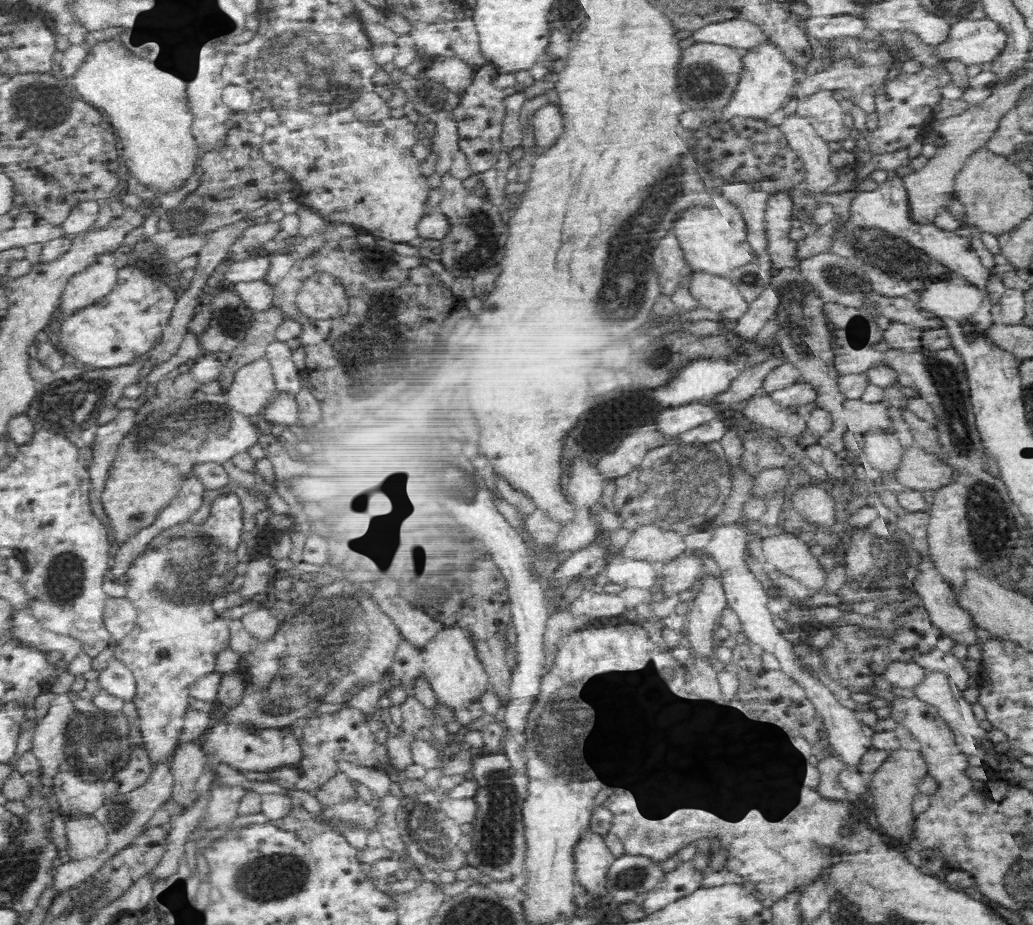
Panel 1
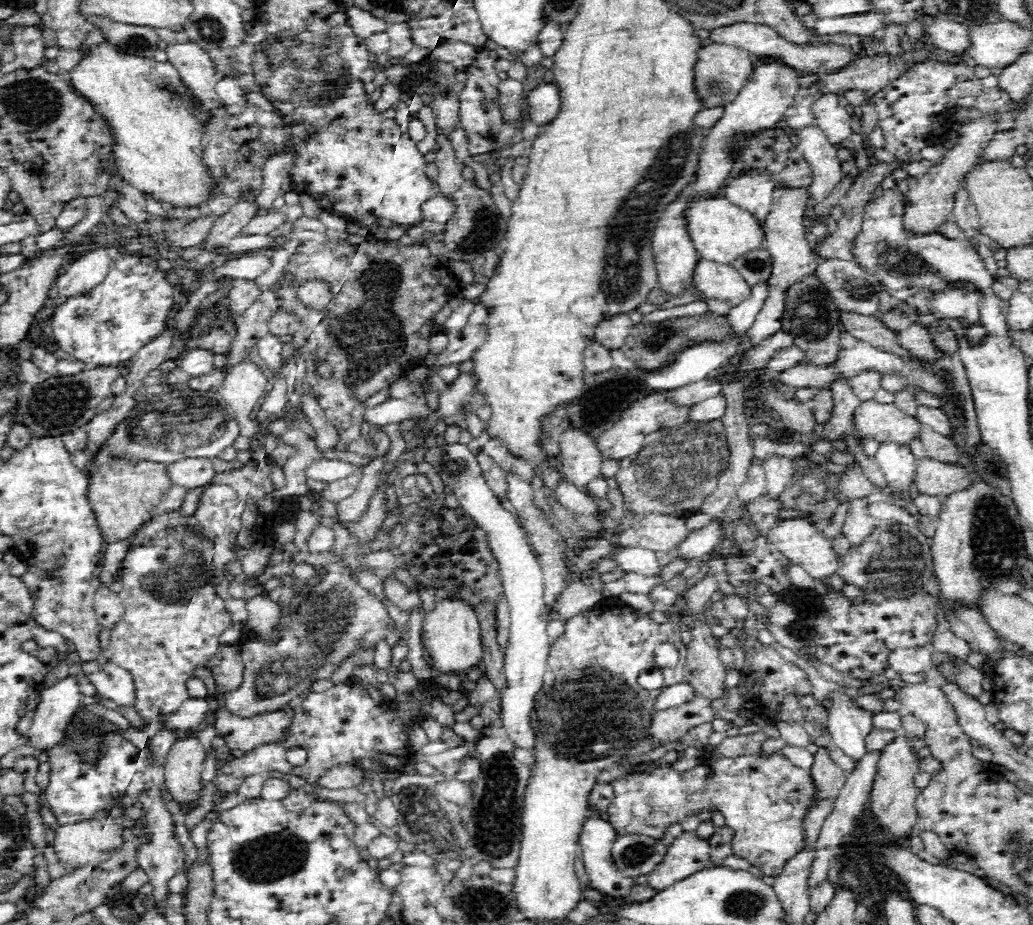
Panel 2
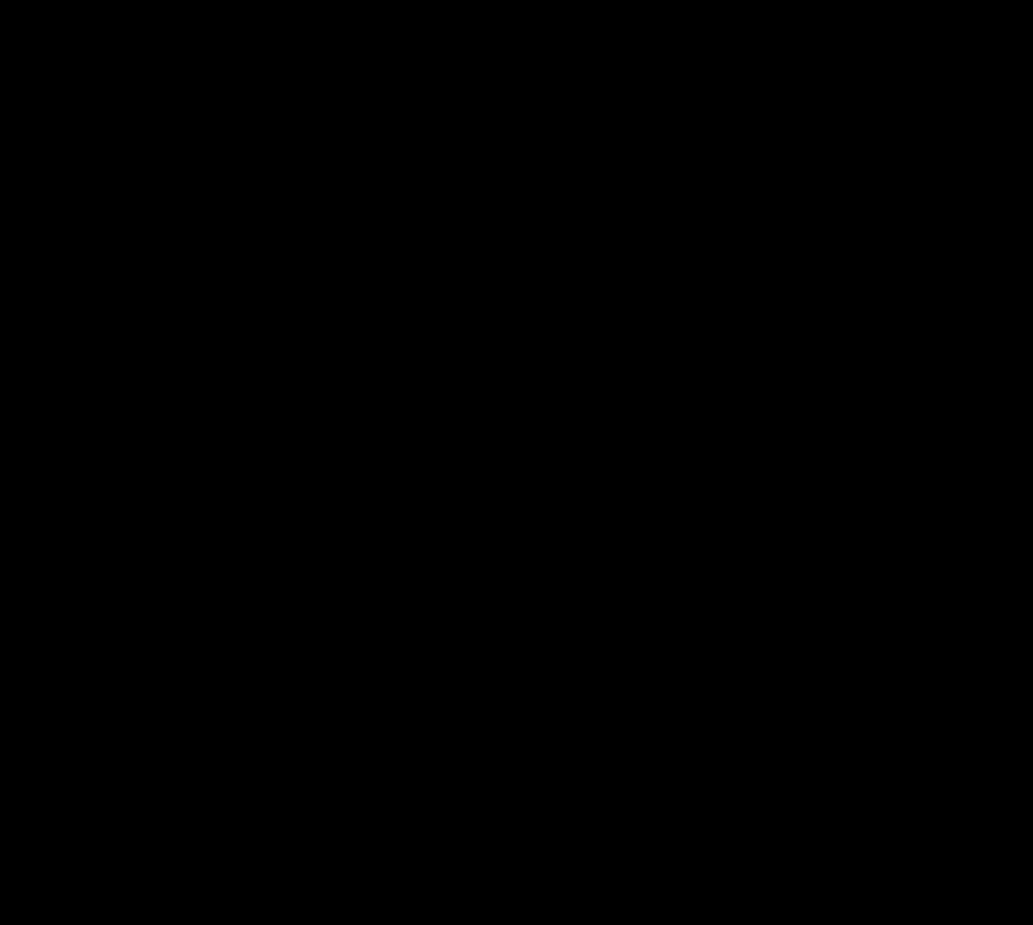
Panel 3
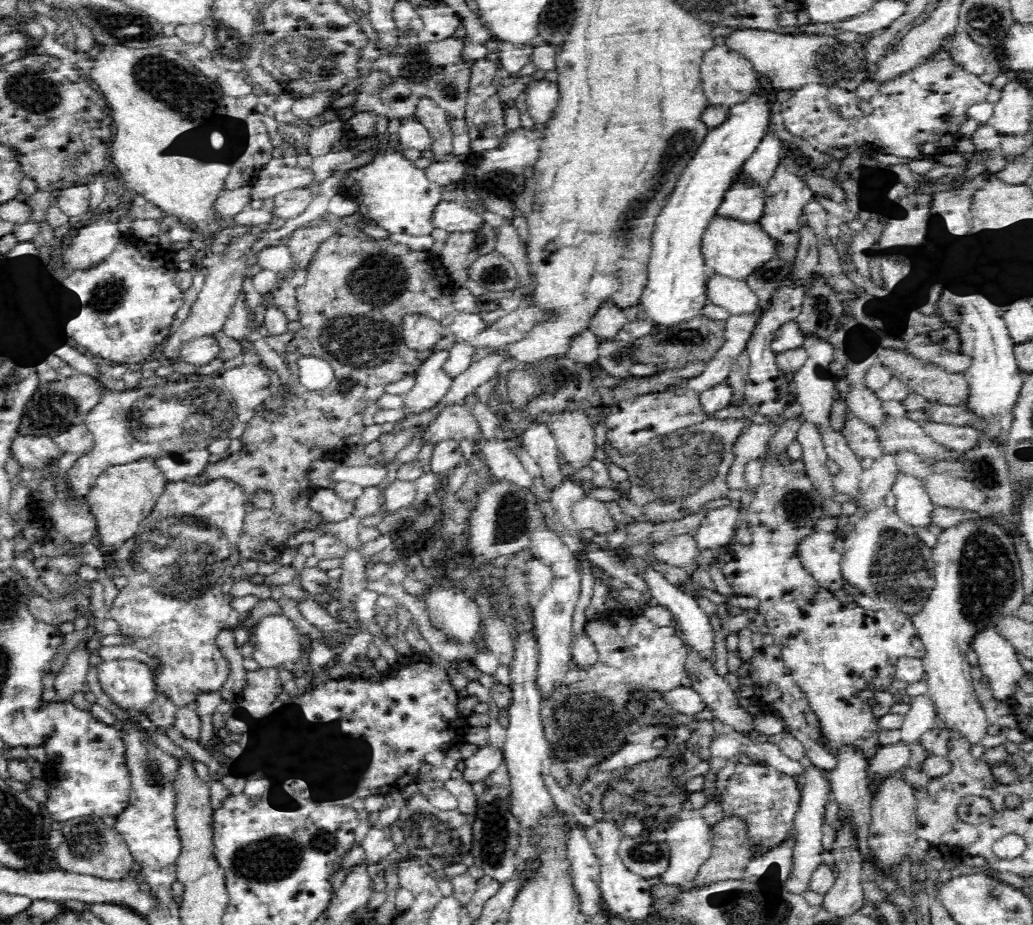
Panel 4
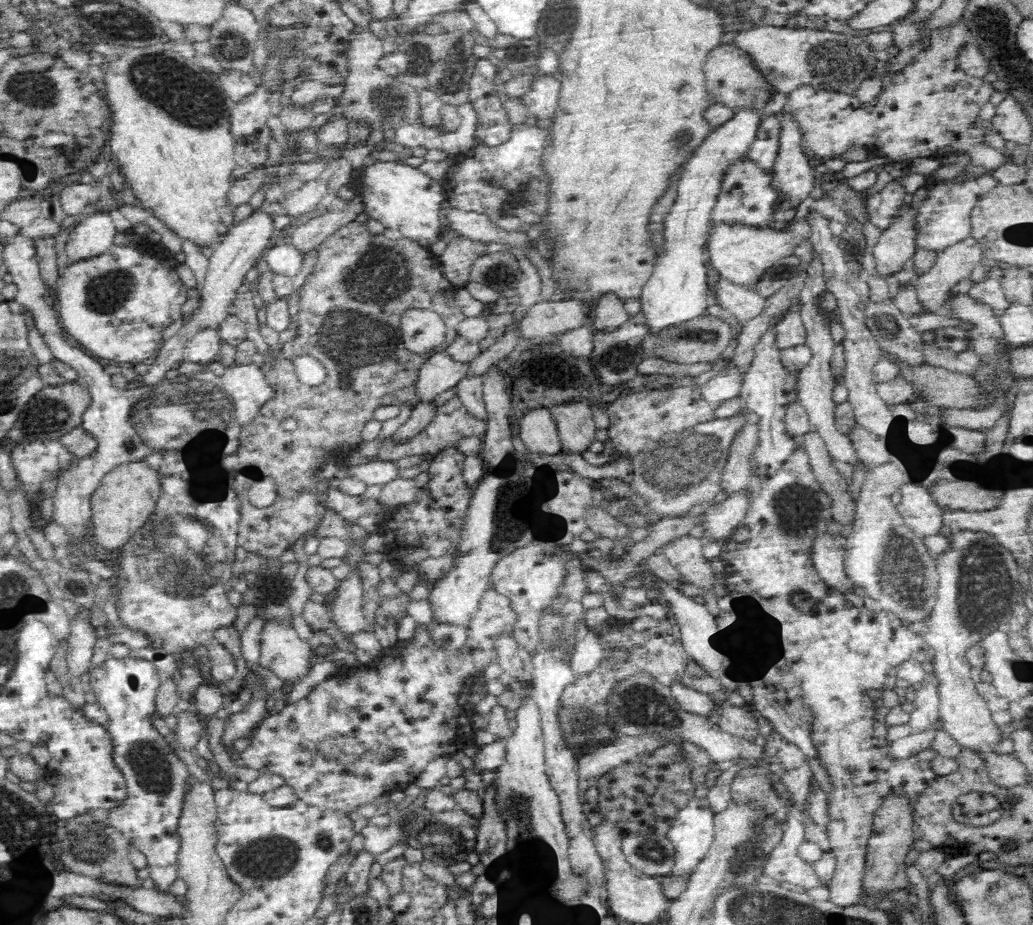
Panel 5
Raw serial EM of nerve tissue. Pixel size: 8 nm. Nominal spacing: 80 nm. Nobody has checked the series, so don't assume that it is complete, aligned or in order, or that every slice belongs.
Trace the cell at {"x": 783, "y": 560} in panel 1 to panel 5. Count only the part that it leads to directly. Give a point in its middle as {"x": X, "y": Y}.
{"x": 828, "y": 555}

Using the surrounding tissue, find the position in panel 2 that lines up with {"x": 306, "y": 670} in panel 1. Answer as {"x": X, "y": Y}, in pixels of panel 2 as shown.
{"x": 304, "y": 653}

